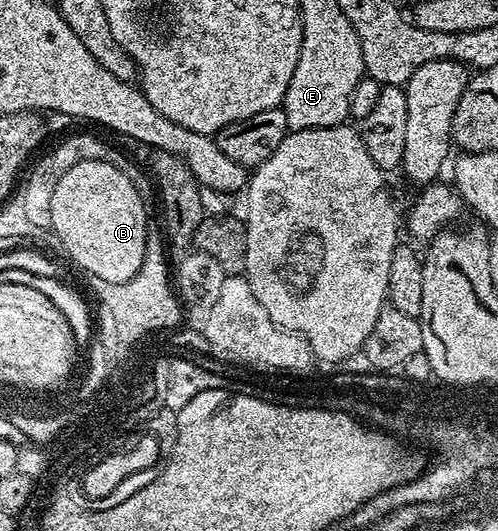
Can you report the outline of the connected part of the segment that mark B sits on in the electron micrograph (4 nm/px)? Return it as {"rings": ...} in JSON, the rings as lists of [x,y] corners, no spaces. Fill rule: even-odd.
{"rings":[[[78,161],[74,169],[62,173],[62,181],[54,188],[54,201],[50,201],[52,231],[60,238],[64,251],[89,276],[108,282],[128,282],[142,268],[144,254],[150,242],[148,236],[148,210],[138,189],[130,185],[130,177],[106,161]]]}

